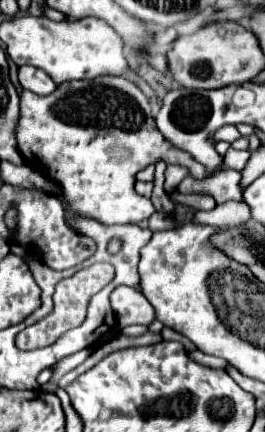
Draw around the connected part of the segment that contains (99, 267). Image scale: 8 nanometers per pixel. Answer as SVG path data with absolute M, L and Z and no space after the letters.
M97 262L89 268L83 268L79 270L75 276L67 278L67 280L61 280L55 288L55 296L53 296L53 302L55 302L55 310L53 314L44 317L35 324L25 328L17 334L16 345L20 350L33 350L51 346L63 332L79 326L83 320L85 320L85 306L89 302L89 298L99 292L105 284L109 284L113 280L113 266L105 264L105 262Z

